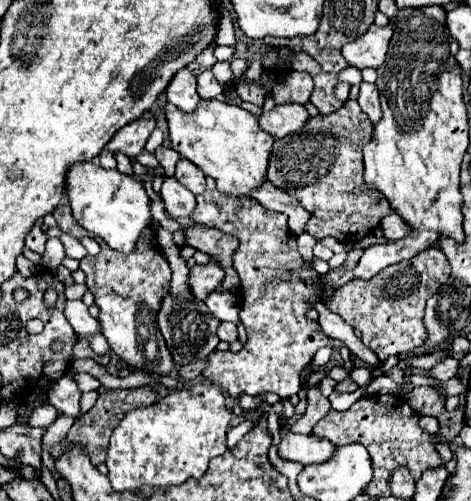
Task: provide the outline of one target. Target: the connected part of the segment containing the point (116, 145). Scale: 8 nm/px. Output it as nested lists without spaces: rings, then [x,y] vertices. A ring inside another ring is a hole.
[[[144,112],[140,120],[134,120],[132,124],[120,128],[114,138],[106,144],[106,150],[110,152],[122,152],[126,154],[133,165],[136,162],[136,156],[144,152],[144,144],[148,142],[148,136],[156,128],[156,118],[152,112]]]

